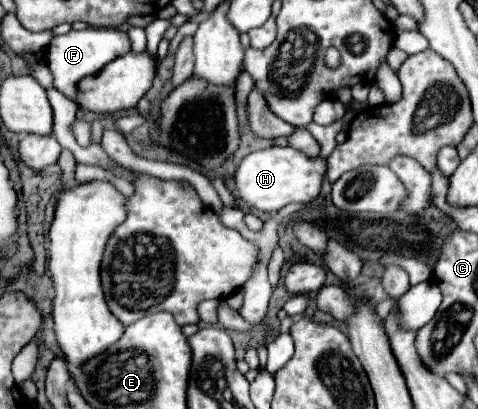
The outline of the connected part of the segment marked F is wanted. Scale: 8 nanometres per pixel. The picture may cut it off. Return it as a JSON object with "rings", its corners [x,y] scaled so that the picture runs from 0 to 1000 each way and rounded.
{"rings":[[[182,68],[182,73],[149,73],[132,88],[115,88],[103,108],[98,161],[111,181],[113,213],[138,237],[159,247],[161,203],[180,186],[207,176],[207,156],[228,156],[232,147],[274,122],[274,98],[253,68]]]}

